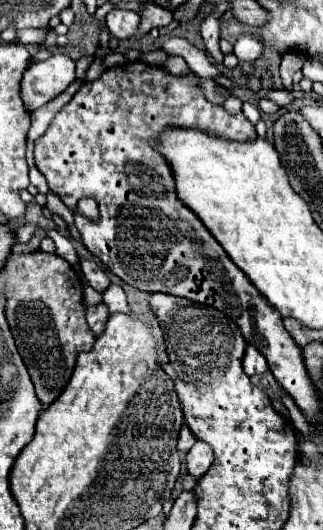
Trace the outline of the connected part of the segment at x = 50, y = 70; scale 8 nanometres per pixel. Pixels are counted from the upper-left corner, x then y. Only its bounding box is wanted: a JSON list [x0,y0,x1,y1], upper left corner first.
[21,55,75,111]

